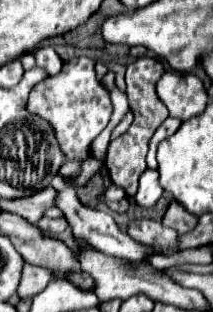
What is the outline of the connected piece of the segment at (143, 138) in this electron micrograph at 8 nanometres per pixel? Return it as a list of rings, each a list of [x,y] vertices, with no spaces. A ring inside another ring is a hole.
[[[138,57],[138,59],[142,59],[142,61],[134,61],[126,67],[126,95],[128,95],[130,111],[134,113],[134,123],[130,125],[130,129],[124,135],[120,135],[118,139],[114,139],[110,143],[108,155],[106,155],[106,167],[108,167],[112,183],[122,187],[132,197],[138,189],[138,177],[146,169],[146,153],[148,153],[150,139],[152,139],[154,131],[162,125],[162,121],[168,117],[166,105],[158,99],[156,89],[154,89],[154,83],[164,73],[162,61],[156,57]]]

